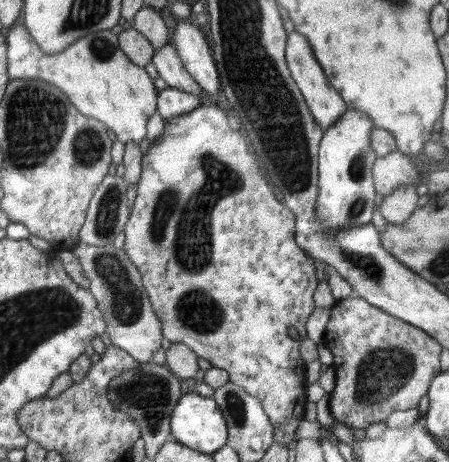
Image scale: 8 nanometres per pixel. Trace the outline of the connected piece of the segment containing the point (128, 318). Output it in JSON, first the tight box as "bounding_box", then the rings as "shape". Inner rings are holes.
{"bounding_box":[72,241,161,363],"shape":[[[81,241],[75,243],[72,252],[79,259],[85,278],[91,282],[88,291],[95,299],[99,311],[103,313],[102,317],[106,324],[106,333],[109,339],[111,339],[111,343],[127,351],[138,363],[145,363],[152,360],[153,354],[161,347],[161,323],[148,299],[145,287],[142,283],[142,276],[132,261],[128,259],[127,252],[125,252],[124,248],[117,248],[113,245],[108,247],[92,246]]]}

